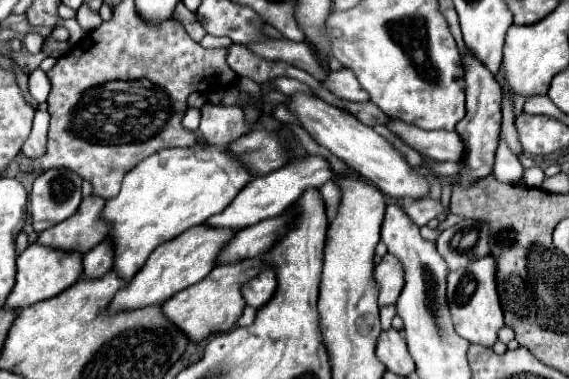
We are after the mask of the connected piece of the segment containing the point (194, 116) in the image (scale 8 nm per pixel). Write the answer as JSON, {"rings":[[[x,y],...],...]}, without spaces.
{"rings":[[[188,107],[184,119],[182,119],[182,125],[190,131],[196,131],[198,129],[198,123],[200,123],[200,109],[196,107]]]}

